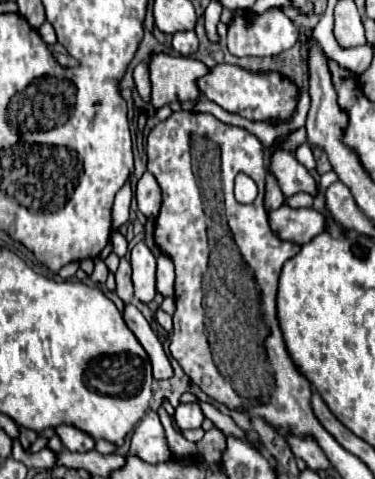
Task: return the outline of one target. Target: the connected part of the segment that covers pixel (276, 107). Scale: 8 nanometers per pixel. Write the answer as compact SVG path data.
M216 65L208 75L200 81L200 91L206 99L218 103L222 109L230 113L238 113L250 121L268 121L268 119L290 119L296 113L296 105L300 99L298 87L276 71L270 73L252 73L238 65Z

